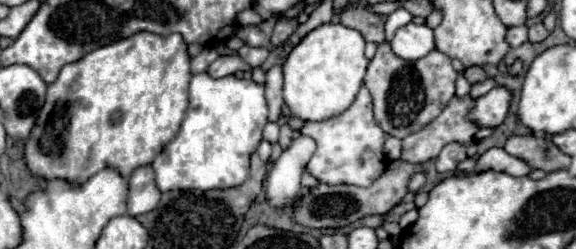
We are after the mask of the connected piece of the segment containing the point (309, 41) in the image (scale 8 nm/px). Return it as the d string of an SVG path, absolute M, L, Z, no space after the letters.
M328 22L308 32L284 62L284 102L290 108L290 118L322 122L340 116L344 110L348 110L362 86L366 66L368 66L368 60L364 56L364 44L366 42L362 34L358 34L358 30L350 30L342 24Z

